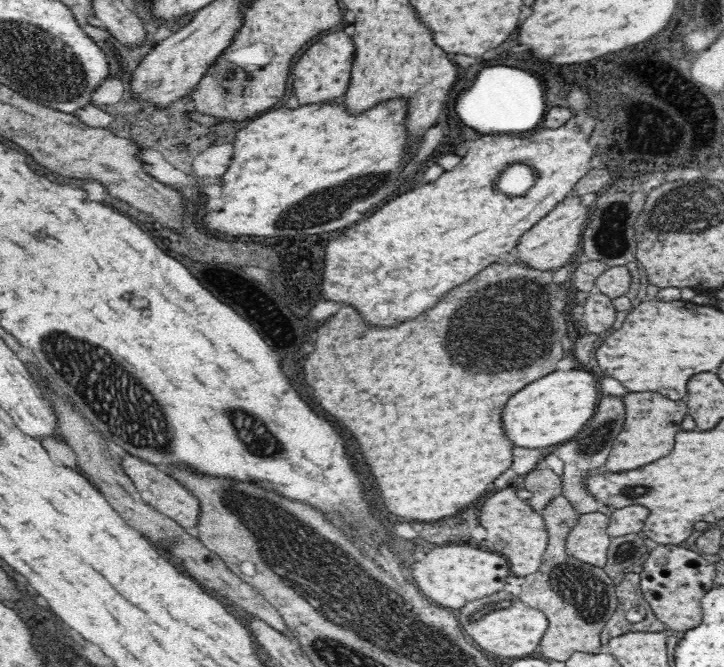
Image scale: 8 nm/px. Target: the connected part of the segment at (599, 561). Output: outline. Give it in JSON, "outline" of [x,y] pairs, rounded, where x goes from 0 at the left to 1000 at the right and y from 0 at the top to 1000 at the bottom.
{"outline":[[[827,765],[801,772],[786,795],[782,825],[797,840],[833,852],[837,846],[843,807],[838,802],[841,775]]]}

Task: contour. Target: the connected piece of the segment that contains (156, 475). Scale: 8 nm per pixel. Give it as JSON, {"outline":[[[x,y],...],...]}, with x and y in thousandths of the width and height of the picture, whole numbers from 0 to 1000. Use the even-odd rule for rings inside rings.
{"outline":[[[180,679],[166,690],[164,699],[171,703],[174,712],[182,718],[195,745],[215,765],[224,771],[233,774],[249,789],[261,796],[268,795],[269,786],[273,783],[276,756],[271,753],[271,745],[260,738],[256,729],[251,729],[243,718],[229,714],[224,708],[224,702],[218,705],[210,694]]]}

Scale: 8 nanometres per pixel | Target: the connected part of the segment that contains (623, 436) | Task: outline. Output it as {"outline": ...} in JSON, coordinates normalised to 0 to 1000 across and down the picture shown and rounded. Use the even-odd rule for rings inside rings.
{"outline":[[[867,589],[858,598],[863,612],[862,639],[856,651],[851,652],[836,693],[836,702],[843,708],[884,702],[914,687],[917,681],[925,681],[931,669],[931,654],[941,646],[941,633],[949,619],[946,600],[928,600],[912,589]]]}

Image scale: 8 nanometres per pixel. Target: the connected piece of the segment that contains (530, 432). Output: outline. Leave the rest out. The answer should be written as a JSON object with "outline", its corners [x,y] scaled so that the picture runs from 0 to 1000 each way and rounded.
{"outline":[[[807,550],[765,556],[713,588],[693,615],[693,639],[710,669],[764,673],[796,654],[820,624],[827,573]]]}

